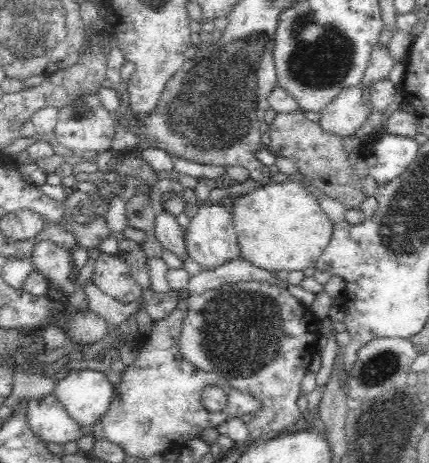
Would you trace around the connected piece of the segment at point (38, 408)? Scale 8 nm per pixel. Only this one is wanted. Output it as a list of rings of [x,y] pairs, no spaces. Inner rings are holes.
[[[53,392],[41,398],[31,398],[26,409],[26,418],[32,432],[43,441],[67,443],[89,434],[65,411]]]

